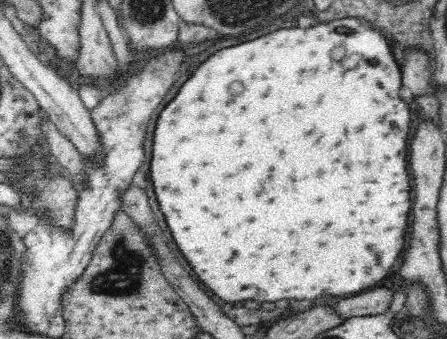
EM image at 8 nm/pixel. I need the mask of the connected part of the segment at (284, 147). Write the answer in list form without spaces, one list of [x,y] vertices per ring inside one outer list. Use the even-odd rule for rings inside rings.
[[[339,18],[327,24],[317,24],[313,28],[283,28],[283,30],[275,30],[267,36],[261,36],[257,40],[245,42],[245,44],[237,44],[231,48],[221,48],[215,54],[211,54],[203,64],[199,64],[199,68],[191,74],[191,78],[187,82],[181,84],[181,88],[177,90],[177,94],[173,96],[173,100],[159,112],[157,116],[157,124],[155,124],[155,132],[153,132],[153,144],[151,144],[151,162],[149,162],[149,178],[153,184],[153,192],[159,204],[159,210],[165,218],[165,224],[173,236],[173,242],[177,244],[181,256],[187,260],[191,272],[199,278],[199,282],[213,292],[213,296],[217,296],[219,300],[235,306],[235,304],[243,305],[245,302],[264,302],[277,304],[277,300],[315,300],[315,298],[323,298],[323,296],[339,296],[339,294],[351,294],[351,292],[359,292],[367,286],[373,286],[375,282],[379,282],[381,278],[387,276],[387,272],[391,270],[391,266],[397,262],[401,248],[403,248],[403,232],[407,230],[407,218],[409,218],[409,174],[405,170],[405,138],[409,136],[409,127],[411,122],[411,113],[408,104],[402,99],[400,89],[402,87],[401,68],[394,62],[390,46],[386,45],[386,40],[382,32],[373,30],[365,19],[359,18]]]

